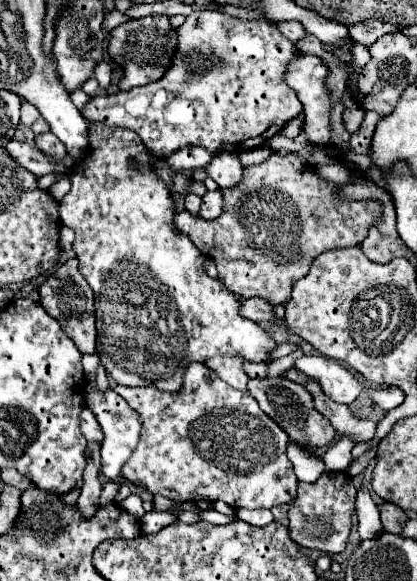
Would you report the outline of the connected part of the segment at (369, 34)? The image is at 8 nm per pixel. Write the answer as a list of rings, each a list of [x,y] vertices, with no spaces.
[[[364,21],[364,23],[358,23],[358,25],[350,27],[350,37],[356,43],[372,45],[374,39],[378,39],[378,37],[382,37],[386,33],[394,33],[394,31],[398,31],[398,27],[394,27],[394,25],[380,23],[380,21]]]

